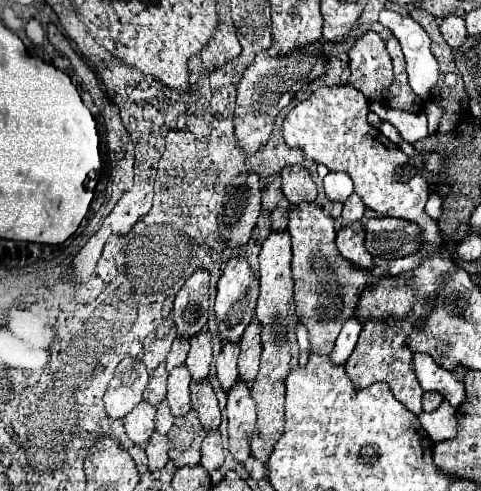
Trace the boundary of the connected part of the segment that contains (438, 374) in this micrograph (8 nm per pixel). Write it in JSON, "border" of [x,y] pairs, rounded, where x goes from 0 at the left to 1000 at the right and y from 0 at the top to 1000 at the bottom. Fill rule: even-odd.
{"border":[[[863,721],[859,737],[863,737],[867,774],[871,774],[871,782],[875,782],[879,794],[909,794],[946,831],[954,831],[963,823],[963,815],[967,815],[963,778],[946,774],[938,758],[913,749],[904,741],[904,733],[896,733],[892,721]]]}

